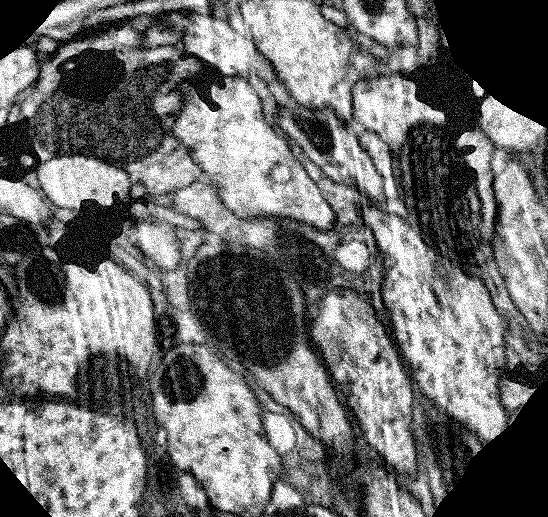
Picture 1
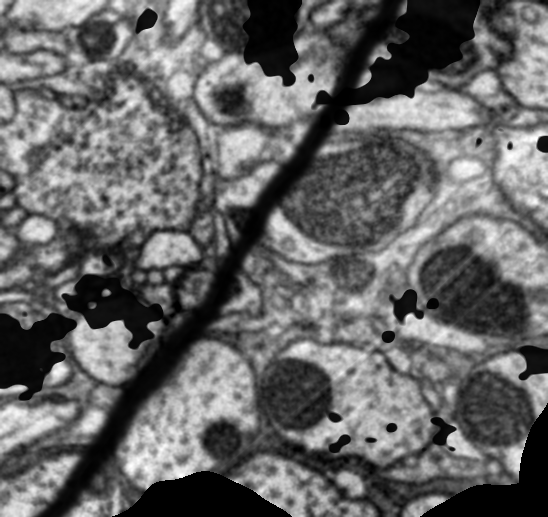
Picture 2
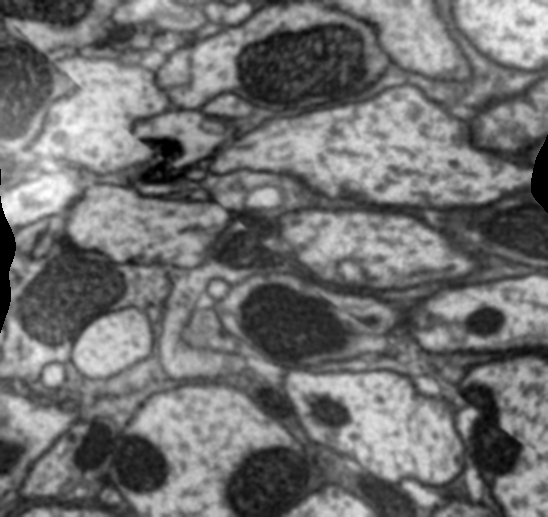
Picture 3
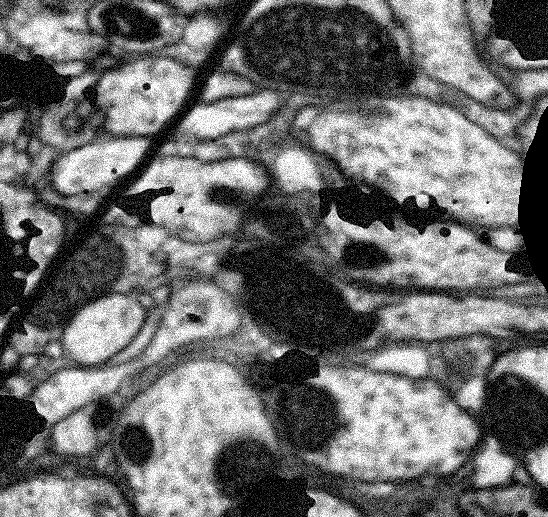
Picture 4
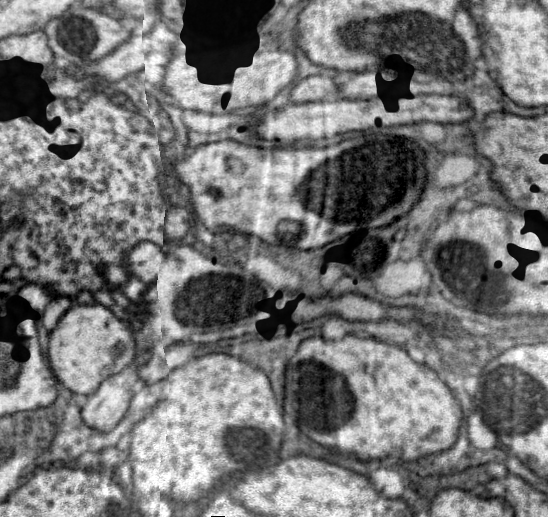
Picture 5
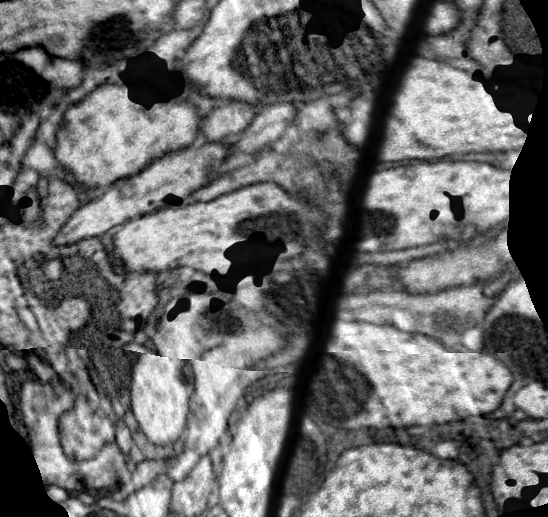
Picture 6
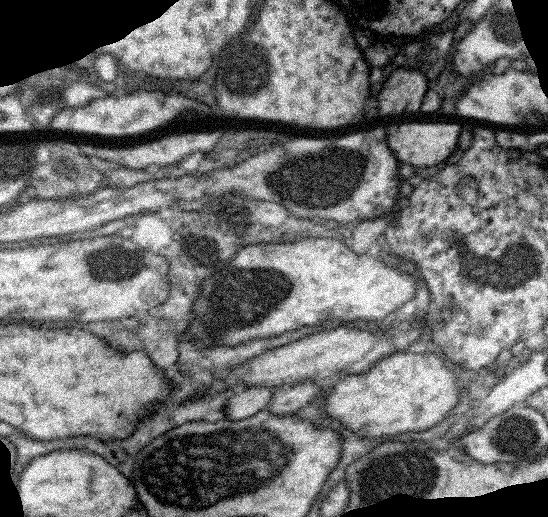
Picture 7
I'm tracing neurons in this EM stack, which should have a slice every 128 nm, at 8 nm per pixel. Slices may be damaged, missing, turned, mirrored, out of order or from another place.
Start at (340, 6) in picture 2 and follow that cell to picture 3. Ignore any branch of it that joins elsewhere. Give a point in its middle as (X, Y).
(228, 15)

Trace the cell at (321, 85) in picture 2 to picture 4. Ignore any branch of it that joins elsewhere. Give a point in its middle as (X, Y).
(157, 97)

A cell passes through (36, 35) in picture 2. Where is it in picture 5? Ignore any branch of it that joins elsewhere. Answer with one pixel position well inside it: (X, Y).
(33, 51)

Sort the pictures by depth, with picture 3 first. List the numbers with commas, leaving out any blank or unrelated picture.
3, 1, 4, 6, 7, 5, 2

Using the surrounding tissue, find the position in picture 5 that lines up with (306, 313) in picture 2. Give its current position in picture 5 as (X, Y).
(316, 307)

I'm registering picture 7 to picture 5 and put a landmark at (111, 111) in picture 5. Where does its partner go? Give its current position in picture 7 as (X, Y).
(476, 365)

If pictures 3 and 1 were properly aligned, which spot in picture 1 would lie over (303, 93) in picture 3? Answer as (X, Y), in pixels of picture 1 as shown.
(418, 200)

